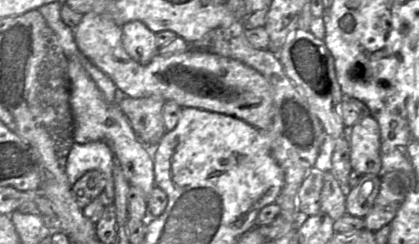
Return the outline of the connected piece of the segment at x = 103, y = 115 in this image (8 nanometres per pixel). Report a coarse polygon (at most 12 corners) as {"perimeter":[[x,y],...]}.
{"perimeter":[[68,57],[74,141],[105,142],[128,182],[155,185],[149,147]]}

